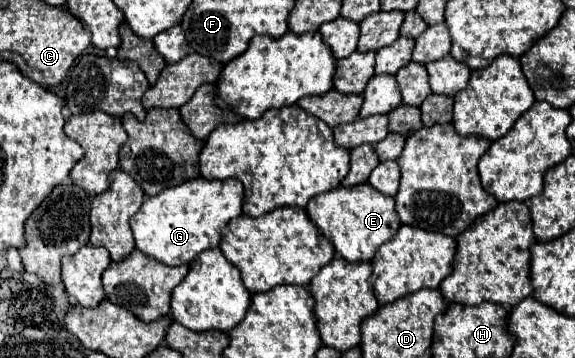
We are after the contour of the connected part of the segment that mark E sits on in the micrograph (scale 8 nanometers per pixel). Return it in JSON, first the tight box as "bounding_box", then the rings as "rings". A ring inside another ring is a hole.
{"bounding_box":[305,183,401,261],"rings":[[[361,183],[349,189],[337,187],[329,193],[321,193],[313,197],[305,209],[309,219],[325,233],[335,251],[347,261],[371,261],[377,249],[401,227],[395,211],[395,199],[381,195],[375,187],[369,187],[369,183]]]}

